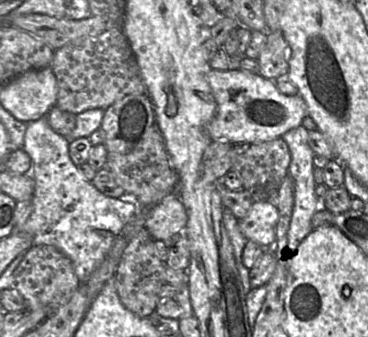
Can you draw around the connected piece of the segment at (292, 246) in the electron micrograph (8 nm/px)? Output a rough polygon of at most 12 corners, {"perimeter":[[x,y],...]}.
{"perimeter":[[310,116],[281,138],[291,154],[294,205],[287,246],[292,255],[313,230],[323,201],[315,193]]}

